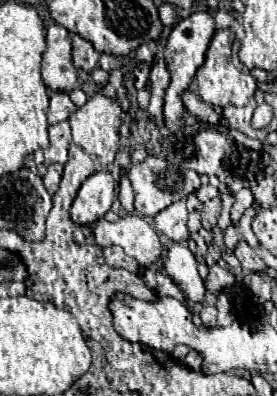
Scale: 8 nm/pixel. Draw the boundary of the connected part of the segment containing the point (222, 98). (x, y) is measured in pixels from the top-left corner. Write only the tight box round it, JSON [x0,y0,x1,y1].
[196,28,256,108]

